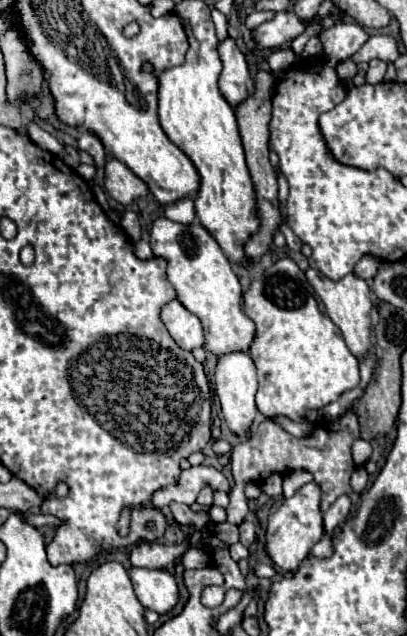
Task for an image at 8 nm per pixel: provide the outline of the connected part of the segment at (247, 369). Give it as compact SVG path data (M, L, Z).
M228 352L218 358L216 364L216 374L214 374L214 384L216 384L216 394L220 398L220 406L224 412L224 418L230 426L232 432L236 434L246 434L248 426L252 424L256 416L256 402L254 394L258 390L256 382L256 368L248 352Z

